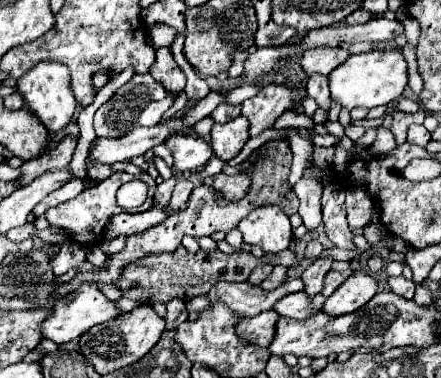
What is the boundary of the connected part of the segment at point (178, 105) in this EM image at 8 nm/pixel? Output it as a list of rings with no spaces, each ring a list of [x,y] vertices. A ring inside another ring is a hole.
[[[183,90],[178,94],[176,101],[174,102],[174,105],[168,111],[166,111],[166,113],[164,113],[160,122],[164,122],[170,117],[174,116],[179,110],[183,109],[186,102],[187,96],[185,91]]]

